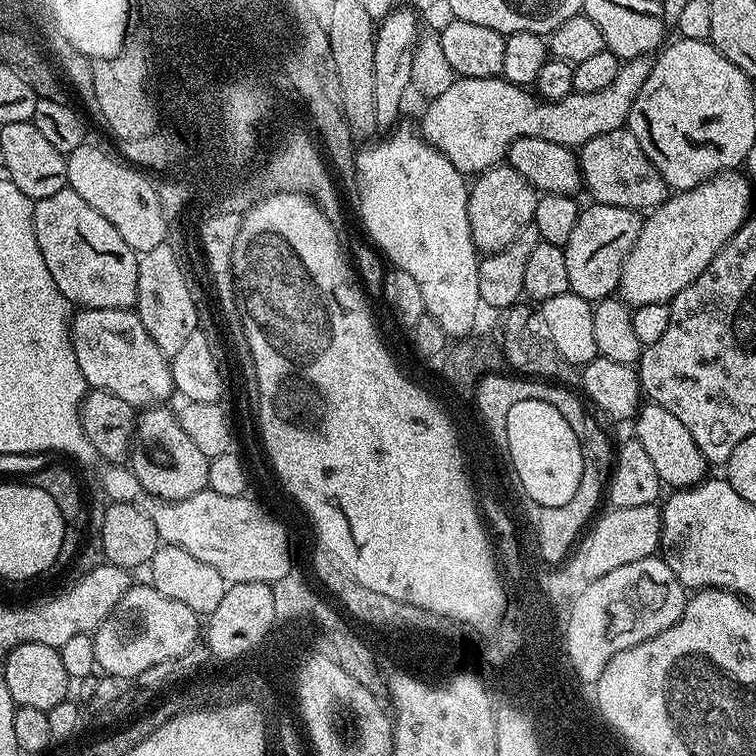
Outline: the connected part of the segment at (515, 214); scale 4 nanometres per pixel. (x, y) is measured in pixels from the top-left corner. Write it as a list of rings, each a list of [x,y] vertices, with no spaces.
[[[507,166],[489,168],[475,177],[468,193],[468,217],[472,240],[481,253],[497,252],[505,248],[515,236],[532,223],[538,193],[522,174]]]

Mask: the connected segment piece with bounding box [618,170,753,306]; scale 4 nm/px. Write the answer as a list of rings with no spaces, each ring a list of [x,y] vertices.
[[[736,170],[720,172],[711,176],[697,188],[669,195],[663,204],[651,209],[640,228],[640,234],[624,263],[620,275],[619,295],[625,304],[668,304],[722,251],[731,236],[748,221],[752,208],[752,188],[749,177]]]

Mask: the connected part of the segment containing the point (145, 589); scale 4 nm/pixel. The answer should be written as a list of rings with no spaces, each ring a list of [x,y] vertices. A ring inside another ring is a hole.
[[[144,584],[129,587],[116,611],[92,636],[96,663],[107,675],[121,678],[140,676],[142,670],[189,655],[195,649],[192,647],[196,644],[196,635],[199,632],[201,635],[201,617],[190,610],[190,606],[182,606],[182,602],[174,602],[166,598],[166,594],[158,594],[156,588]]]

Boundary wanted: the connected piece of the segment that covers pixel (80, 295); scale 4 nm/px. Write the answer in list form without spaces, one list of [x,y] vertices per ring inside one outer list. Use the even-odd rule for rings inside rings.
[[[73,188],[58,190],[50,198],[35,201],[32,221],[38,250],[46,258],[46,270],[69,305],[80,308],[132,308],[138,294],[138,253],[114,230],[114,226],[82,194]]]

